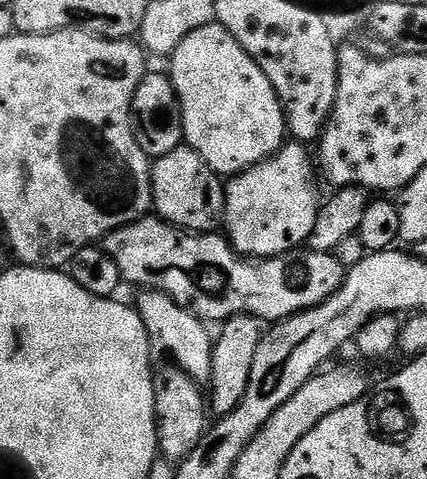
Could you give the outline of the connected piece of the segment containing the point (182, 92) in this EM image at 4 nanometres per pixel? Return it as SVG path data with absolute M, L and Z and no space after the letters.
M210 23L191 31L183 43L171 54L173 61L167 72L173 79L173 86L181 104L181 118L185 132L184 144L195 150L222 178L228 179L257 165L280 151L287 141L285 113L277 98L275 87L263 75L261 68L239 47L239 43L222 25Z

